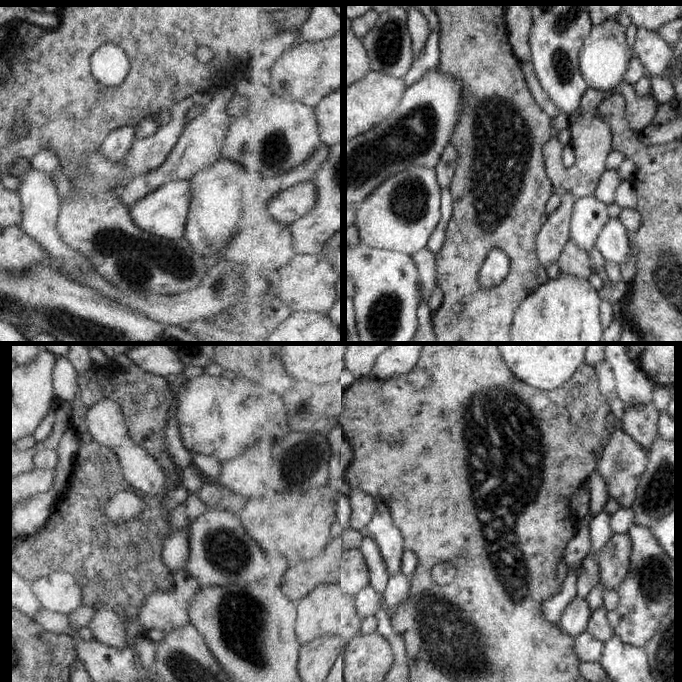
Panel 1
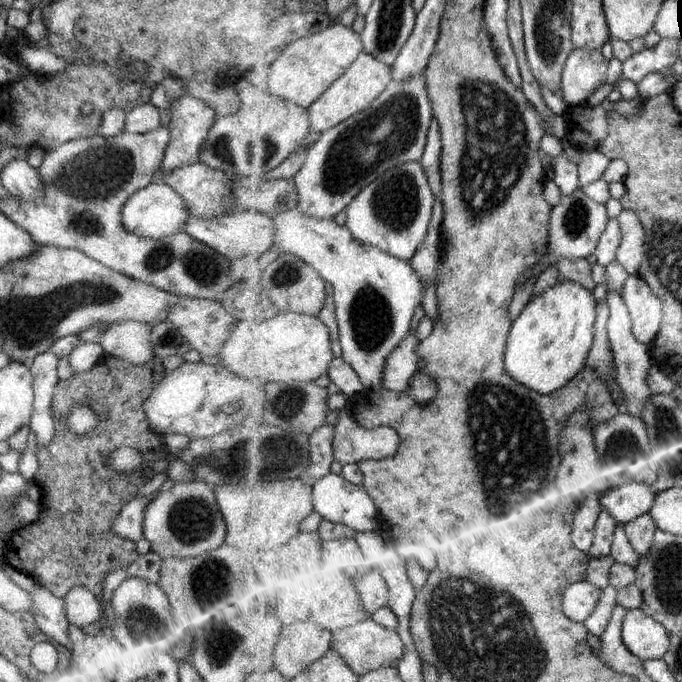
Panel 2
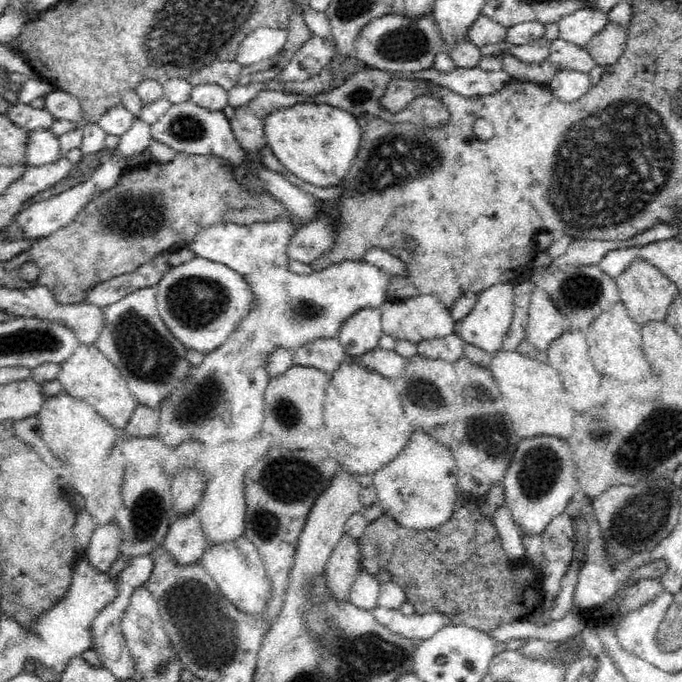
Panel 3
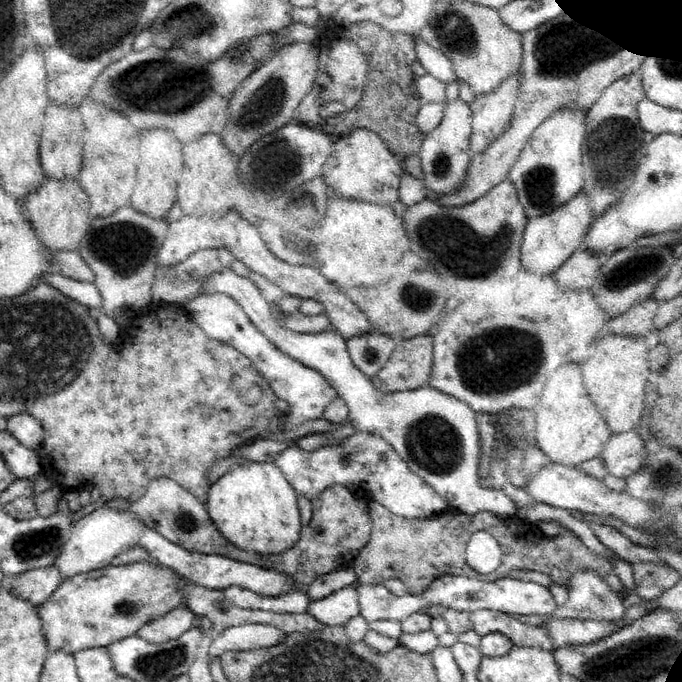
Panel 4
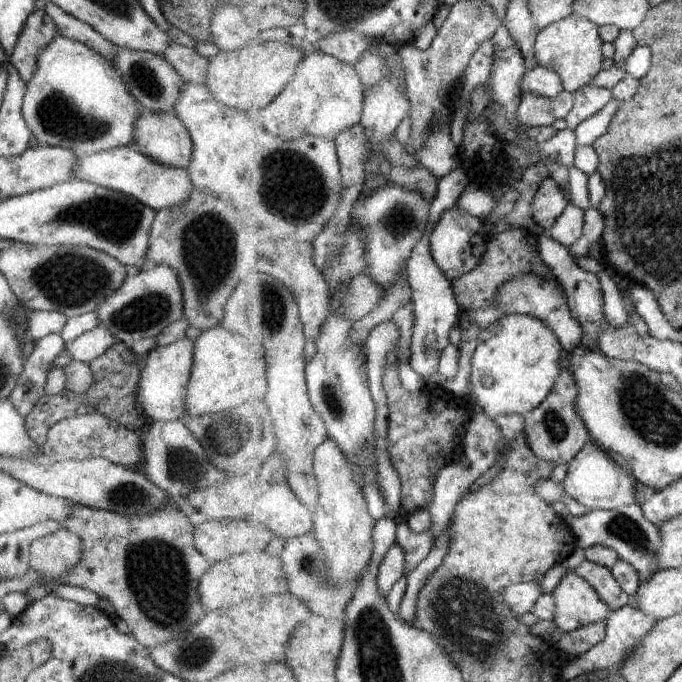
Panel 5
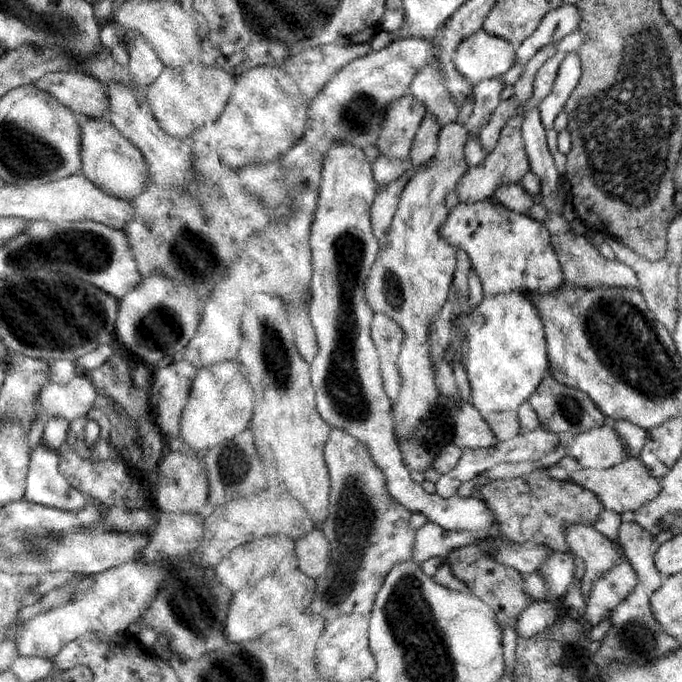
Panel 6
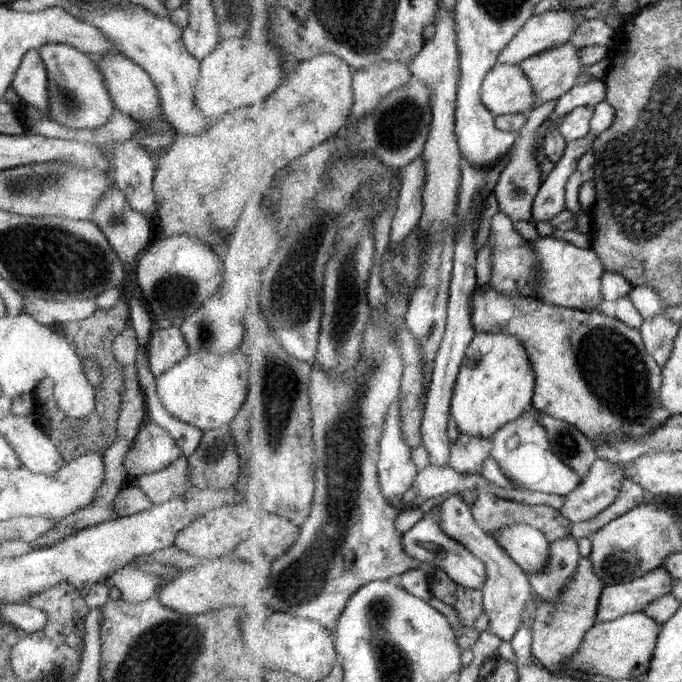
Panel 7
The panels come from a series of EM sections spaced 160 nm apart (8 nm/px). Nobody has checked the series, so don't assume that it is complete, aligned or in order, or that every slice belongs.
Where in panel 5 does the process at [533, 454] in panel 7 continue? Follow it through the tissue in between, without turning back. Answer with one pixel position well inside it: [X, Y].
[594, 479]

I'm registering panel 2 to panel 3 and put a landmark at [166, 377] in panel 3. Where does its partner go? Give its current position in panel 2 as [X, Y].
[332, 169]

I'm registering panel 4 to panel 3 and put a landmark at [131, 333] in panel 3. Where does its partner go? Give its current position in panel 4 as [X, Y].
[516, 457]

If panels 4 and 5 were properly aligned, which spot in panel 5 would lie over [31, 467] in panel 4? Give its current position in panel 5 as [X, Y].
[577, 578]

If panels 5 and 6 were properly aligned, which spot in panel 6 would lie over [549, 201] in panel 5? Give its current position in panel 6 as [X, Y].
[524, 163]

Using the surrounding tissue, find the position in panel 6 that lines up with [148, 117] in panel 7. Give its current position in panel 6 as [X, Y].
[105, 150]

